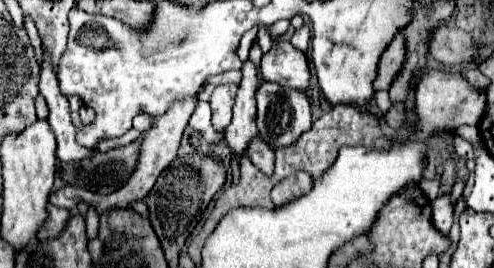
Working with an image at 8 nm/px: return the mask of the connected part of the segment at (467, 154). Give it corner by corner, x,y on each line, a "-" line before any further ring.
454,136
454,152
462,158
474,158
474,152
472,152
472,144
462,140
460,136

